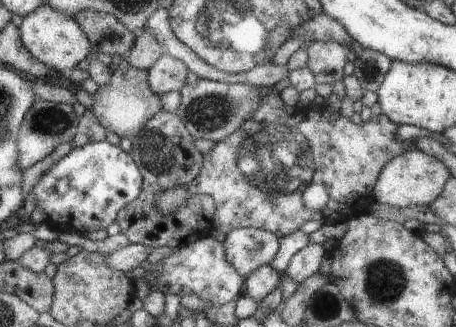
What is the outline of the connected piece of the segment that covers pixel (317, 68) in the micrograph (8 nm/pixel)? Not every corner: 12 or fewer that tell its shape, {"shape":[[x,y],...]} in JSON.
{"shape":[[313,41],[307,66],[318,84],[345,76],[352,54],[335,41]]}

